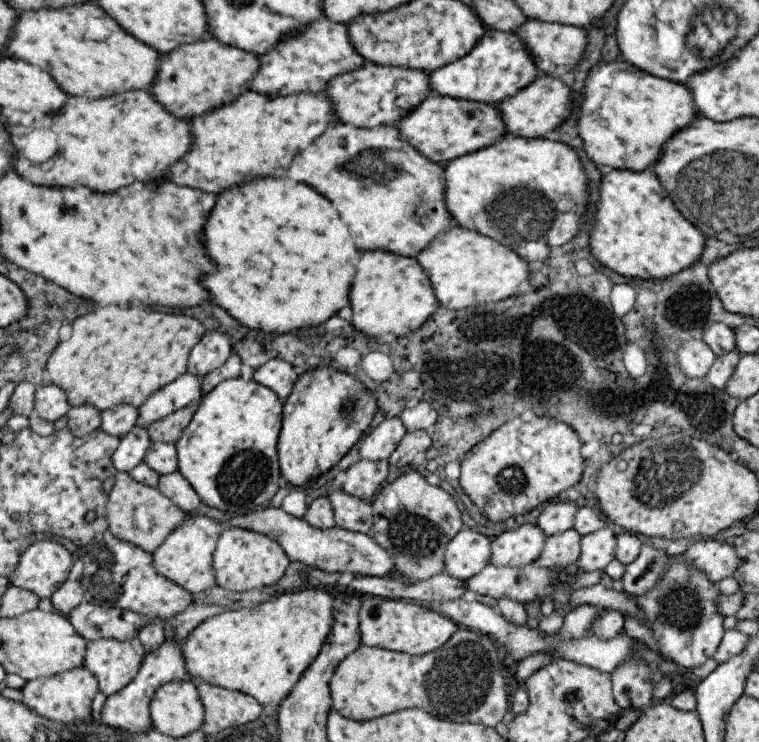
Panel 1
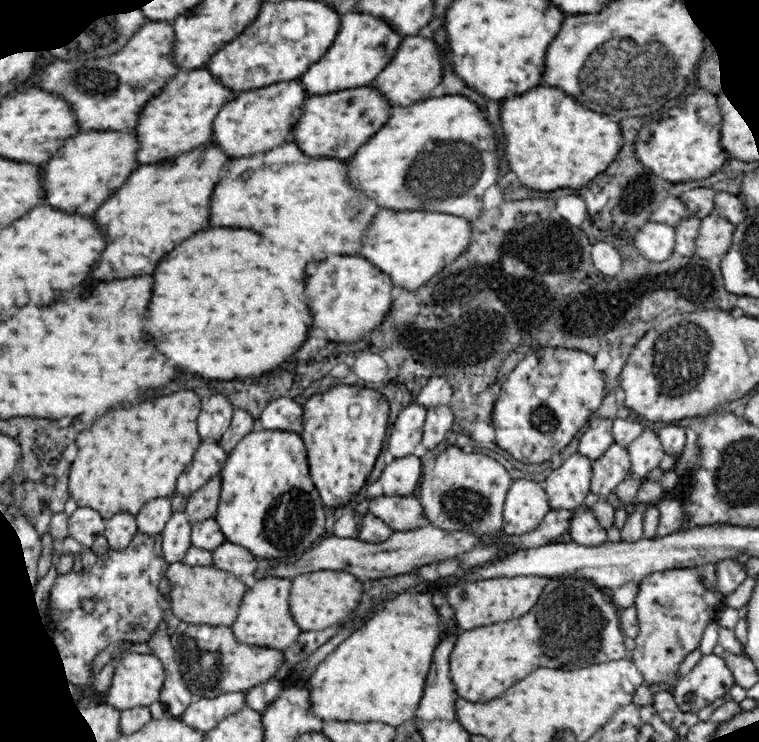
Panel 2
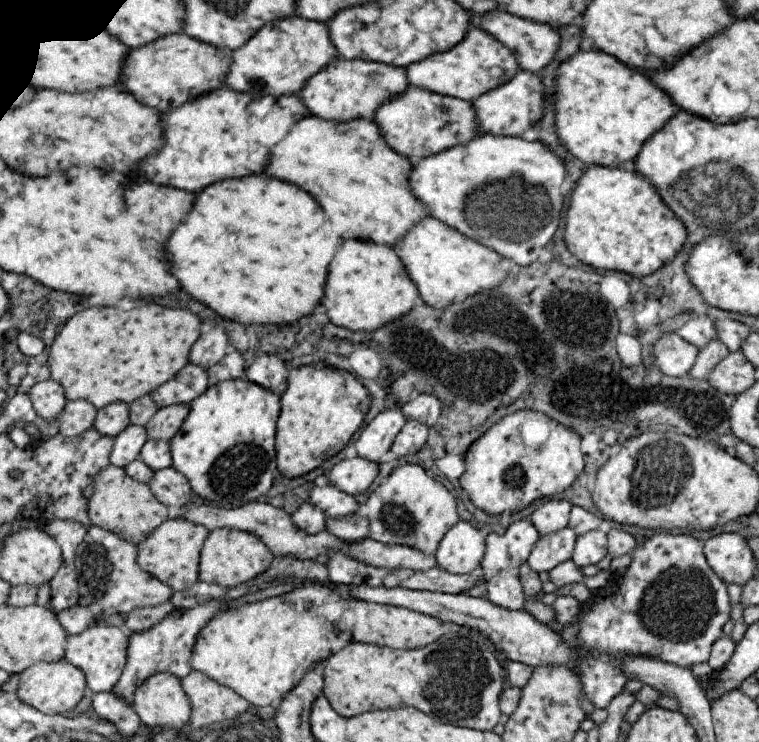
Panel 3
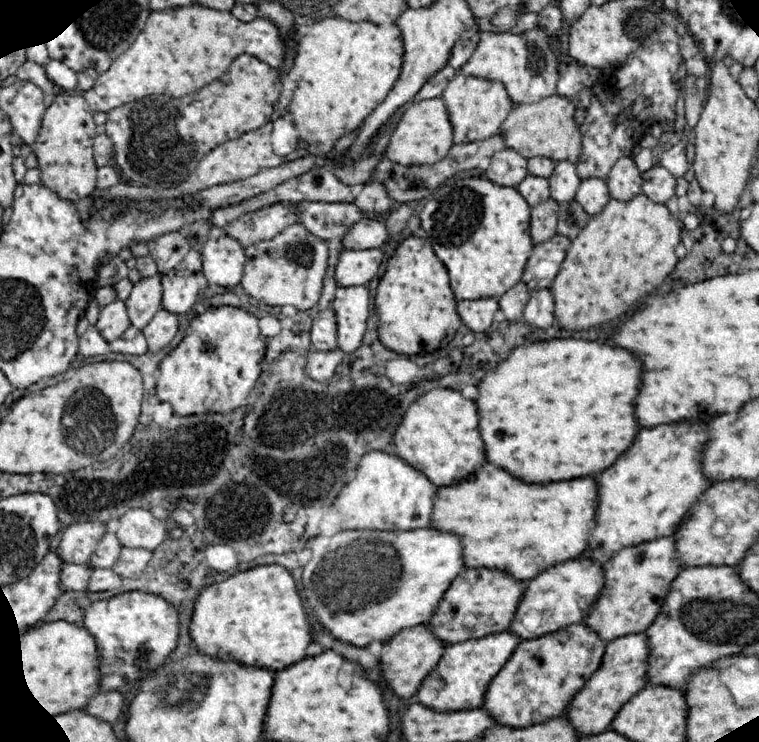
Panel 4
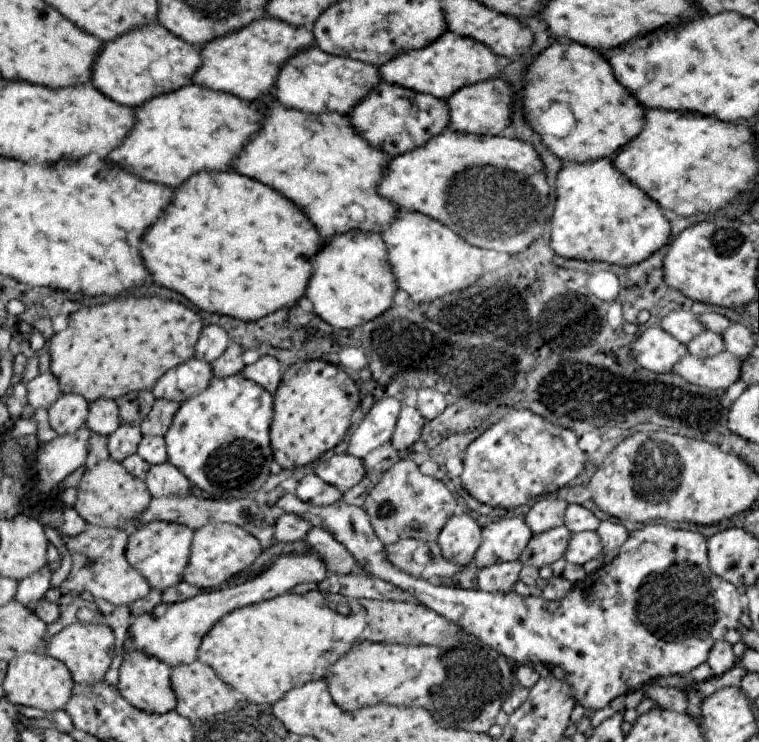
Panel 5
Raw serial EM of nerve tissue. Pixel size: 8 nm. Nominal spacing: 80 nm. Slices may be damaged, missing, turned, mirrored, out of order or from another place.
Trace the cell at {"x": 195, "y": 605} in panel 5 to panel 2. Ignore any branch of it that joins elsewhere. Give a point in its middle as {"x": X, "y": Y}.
{"x": 288, "y": 718}

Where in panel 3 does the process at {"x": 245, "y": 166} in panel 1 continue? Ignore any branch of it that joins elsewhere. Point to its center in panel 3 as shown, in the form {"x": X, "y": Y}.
{"x": 226, "y": 135}

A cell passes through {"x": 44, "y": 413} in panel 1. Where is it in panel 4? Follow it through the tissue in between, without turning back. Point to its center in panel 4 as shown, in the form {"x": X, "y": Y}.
{"x": 658, "y": 184}

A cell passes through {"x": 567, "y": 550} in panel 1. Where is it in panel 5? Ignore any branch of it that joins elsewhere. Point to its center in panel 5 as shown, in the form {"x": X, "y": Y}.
{"x": 545, "y": 548}

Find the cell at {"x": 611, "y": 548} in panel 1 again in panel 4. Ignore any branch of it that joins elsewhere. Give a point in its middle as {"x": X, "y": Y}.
{"x": 112, "y": 322}

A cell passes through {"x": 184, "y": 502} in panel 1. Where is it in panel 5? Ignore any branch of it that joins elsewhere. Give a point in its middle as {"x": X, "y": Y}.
{"x": 161, "y": 481}

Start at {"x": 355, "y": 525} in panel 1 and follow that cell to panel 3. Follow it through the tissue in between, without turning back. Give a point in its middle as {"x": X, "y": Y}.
{"x": 332, "y": 503}

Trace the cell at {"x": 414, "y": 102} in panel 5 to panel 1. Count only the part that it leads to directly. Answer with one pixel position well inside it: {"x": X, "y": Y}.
{"x": 441, "y": 128}

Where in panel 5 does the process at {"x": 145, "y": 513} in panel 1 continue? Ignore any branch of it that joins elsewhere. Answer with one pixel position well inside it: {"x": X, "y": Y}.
{"x": 108, "y": 497}

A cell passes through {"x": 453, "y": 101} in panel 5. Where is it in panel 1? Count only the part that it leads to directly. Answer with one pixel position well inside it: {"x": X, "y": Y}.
{"x": 544, "y": 105}

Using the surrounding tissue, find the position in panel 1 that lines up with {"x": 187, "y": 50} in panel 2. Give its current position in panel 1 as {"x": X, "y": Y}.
{"x": 325, "y": 1}

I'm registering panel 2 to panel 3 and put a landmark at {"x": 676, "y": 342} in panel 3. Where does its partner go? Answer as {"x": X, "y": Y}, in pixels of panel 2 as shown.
{"x": 642, "y": 230}

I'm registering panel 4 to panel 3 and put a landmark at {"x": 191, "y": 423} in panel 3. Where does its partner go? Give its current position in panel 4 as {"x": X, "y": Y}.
{"x": 517, "y": 232}

